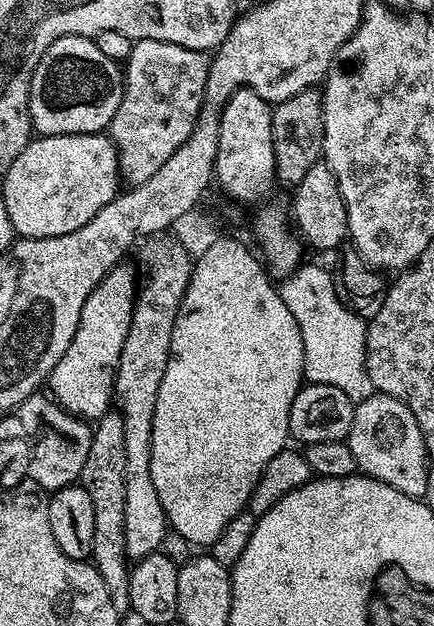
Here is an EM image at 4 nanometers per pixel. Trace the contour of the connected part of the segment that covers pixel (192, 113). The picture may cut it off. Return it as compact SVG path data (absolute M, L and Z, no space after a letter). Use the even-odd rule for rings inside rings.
M136 39L129 47L129 56L123 63L125 91L119 104L119 112L111 120L108 135L117 145L117 159L122 179L130 187L143 184L143 180L151 180L164 162L179 149L179 144L191 136L191 128L195 128L195 120L201 111L207 88L210 55L204 50L183 48L179 44L167 44L163 40Z

